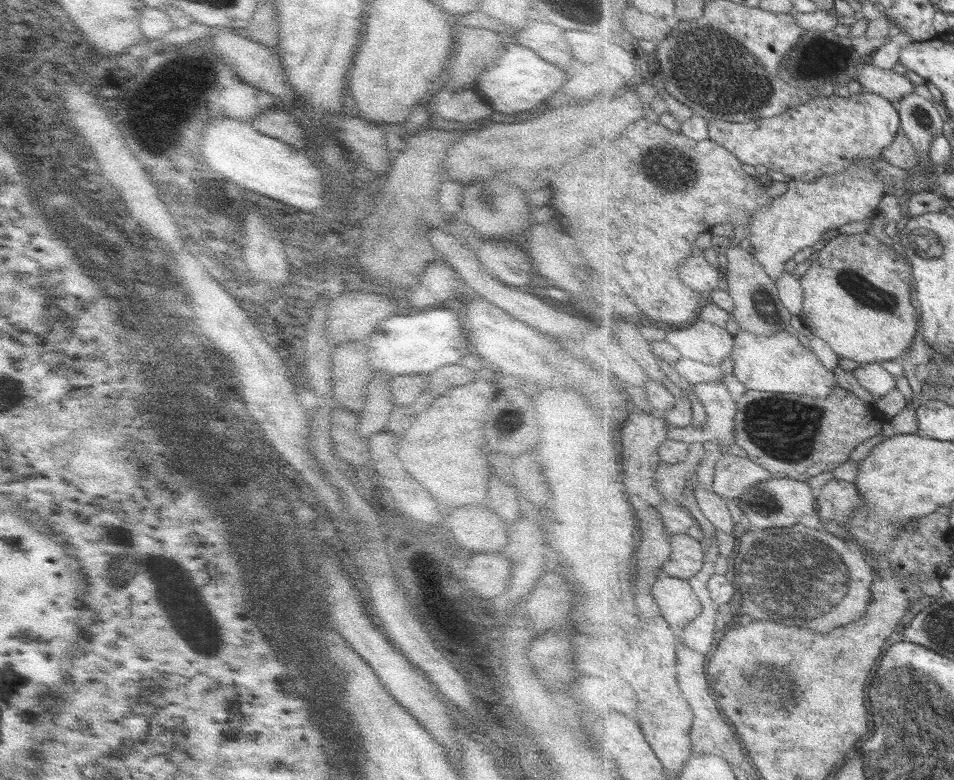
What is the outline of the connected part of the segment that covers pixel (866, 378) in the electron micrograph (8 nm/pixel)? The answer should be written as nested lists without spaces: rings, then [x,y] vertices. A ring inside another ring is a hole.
[[[880,363],[860,365],[853,373],[858,382],[876,398],[898,388],[898,376],[890,374]]]

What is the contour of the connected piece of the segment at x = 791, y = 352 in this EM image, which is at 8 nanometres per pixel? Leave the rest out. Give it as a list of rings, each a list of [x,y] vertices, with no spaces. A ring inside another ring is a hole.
[[[785,330],[773,335],[758,335],[744,332],[735,335],[736,346],[732,357],[735,360],[734,375],[747,389],[782,392],[782,394],[808,394],[816,398],[828,398],[839,386],[838,378],[828,370],[822,360],[800,342],[798,334]]]

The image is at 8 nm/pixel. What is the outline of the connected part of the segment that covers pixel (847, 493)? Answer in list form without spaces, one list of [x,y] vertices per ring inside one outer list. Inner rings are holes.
[[[836,477],[814,491],[819,501],[818,514],[823,525],[830,521],[844,527],[867,504],[856,483],[838,480]]]

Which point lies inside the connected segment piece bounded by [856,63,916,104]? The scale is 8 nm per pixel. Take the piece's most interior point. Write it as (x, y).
(889, 83)

